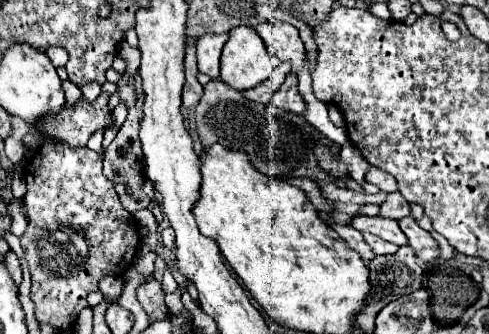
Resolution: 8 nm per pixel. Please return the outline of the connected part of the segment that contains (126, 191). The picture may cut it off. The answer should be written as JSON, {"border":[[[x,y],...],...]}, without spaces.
{"border":[[[124,73],[122,81],[118,83],[118,91],[120,91],[122,103],[126,103],[126,107],[128,107],[128,119],[124,121],[118,135],[114,137],[114,141],[104,151],[104,175],[114,183],[116,193],[120,195],[120,201],[122,201],[124,209],[134,213],[136,209],[146,209],[152,201],[142,191],[142,183],[144,183],[146,177],[144,177],[144,153],[142,153],[142,145],[140,145],[140,139],[138,139],[140,117],[138,117],[138,111],[134,107],[134,103],[136,103],[136,81],[134,81],[134,77]]]}

